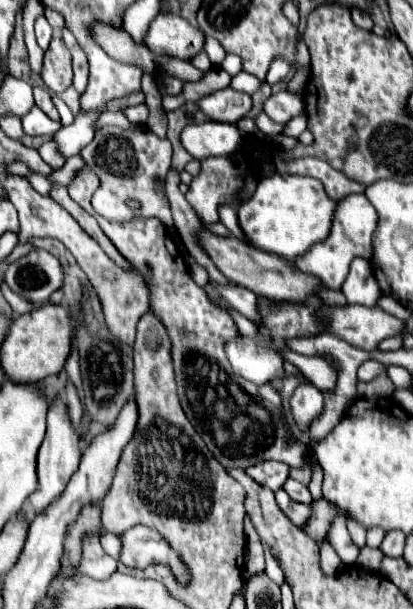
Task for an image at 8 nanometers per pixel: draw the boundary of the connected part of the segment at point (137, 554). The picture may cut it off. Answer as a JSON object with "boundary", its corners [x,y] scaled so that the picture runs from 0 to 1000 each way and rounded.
{"boundary":[[[322,864],[293,880],[288,923],[312,933],[351,933],[370,923],[400,923],[419,929],[429,949],[448,956],[448,929],[429,923],[429,910],[419,910],[409,893],[385,877],[370,877],[370,870],[356,864]]]}

